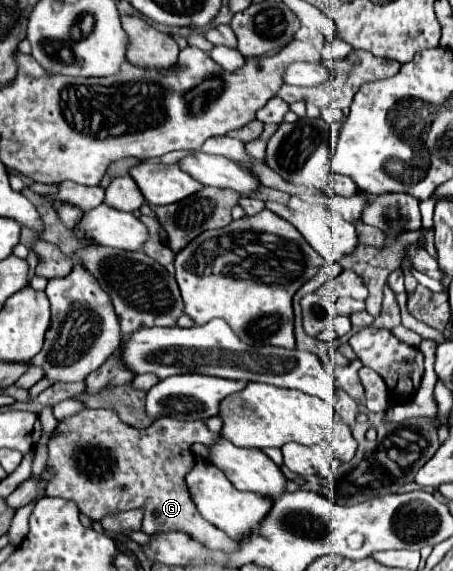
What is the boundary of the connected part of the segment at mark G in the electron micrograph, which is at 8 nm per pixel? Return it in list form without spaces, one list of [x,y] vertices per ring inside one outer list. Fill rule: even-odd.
[[[86,409],[78,415],[66,417],[58,423],[60,435],[48,443],[48,465],[56,469],[56,477],[48,483],[48,497],[72,499],[84,515],[92,521],[102,521],[106,515],[116,515],[122,511],[144,507],[142,531],[148,535],[166,533],[166,531],[184,531],[192,539],[200,541],[206,549],[232,553],[238,549],[238,543],[232,541],[226,533],[208,523],[196,509],[190,491],[186,487],[186,475],[194,465],[192,443],[213,444],[218,435],[208,431],[204,421],[176,421],[176,419],[158,419],[146,429],[134,429],[118,419],[114,411],[108,409]]]

